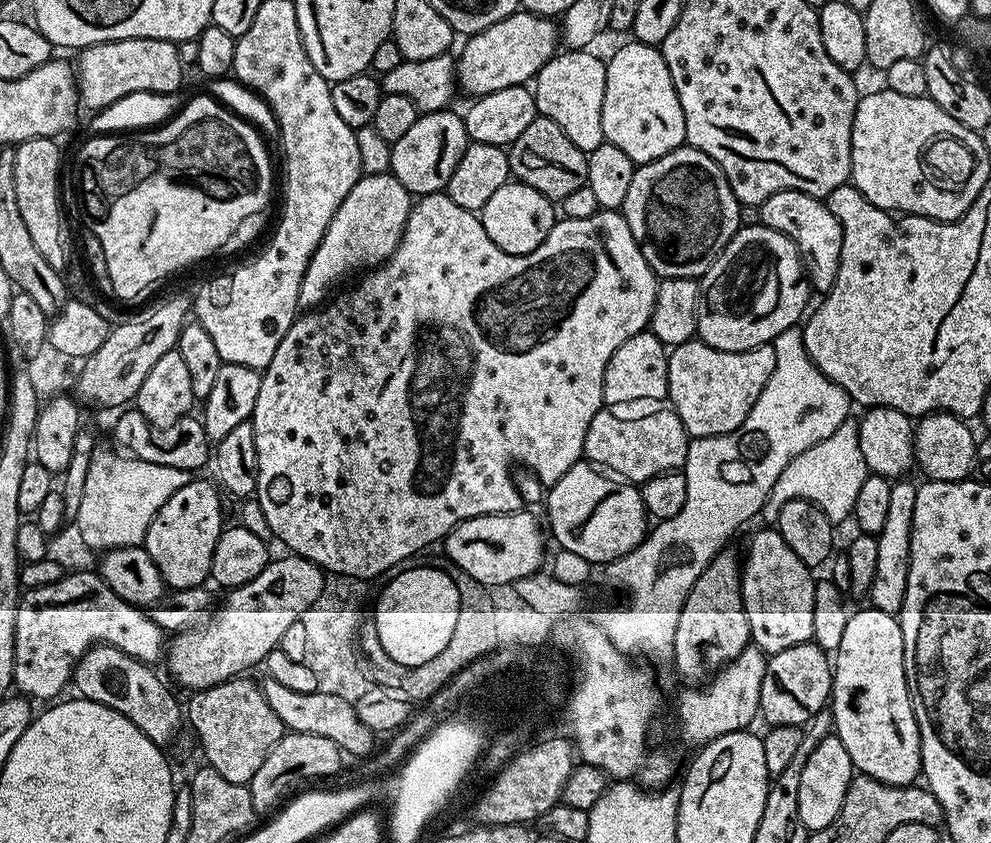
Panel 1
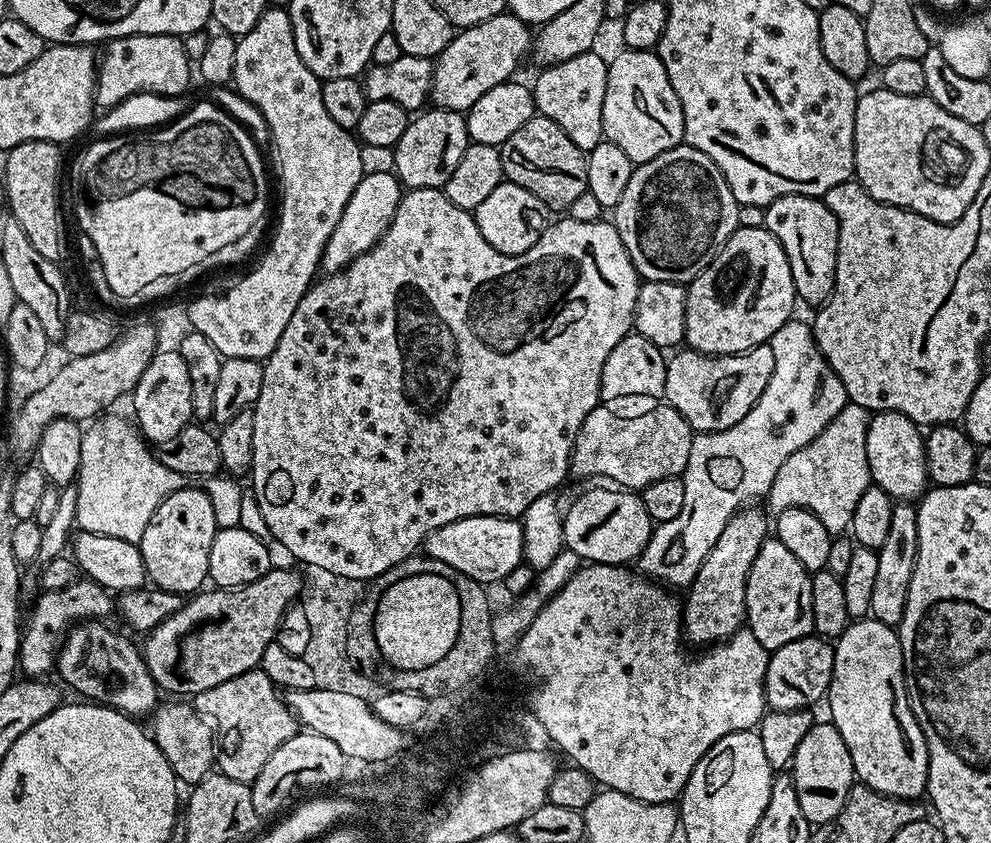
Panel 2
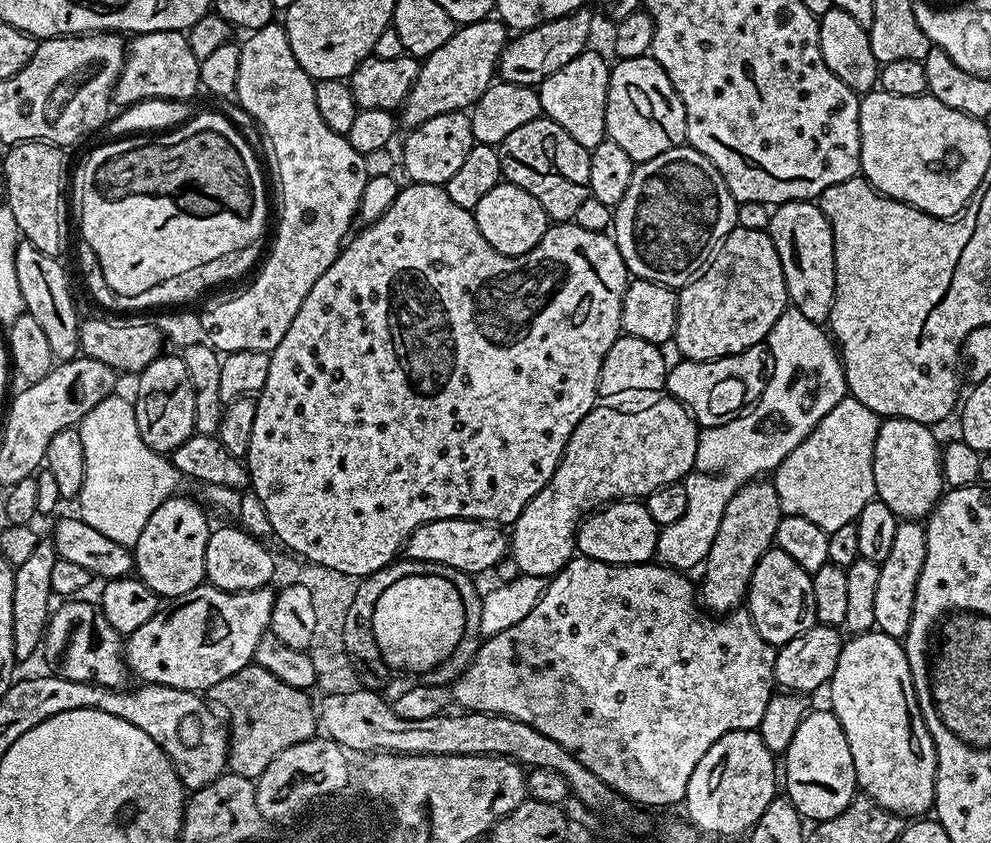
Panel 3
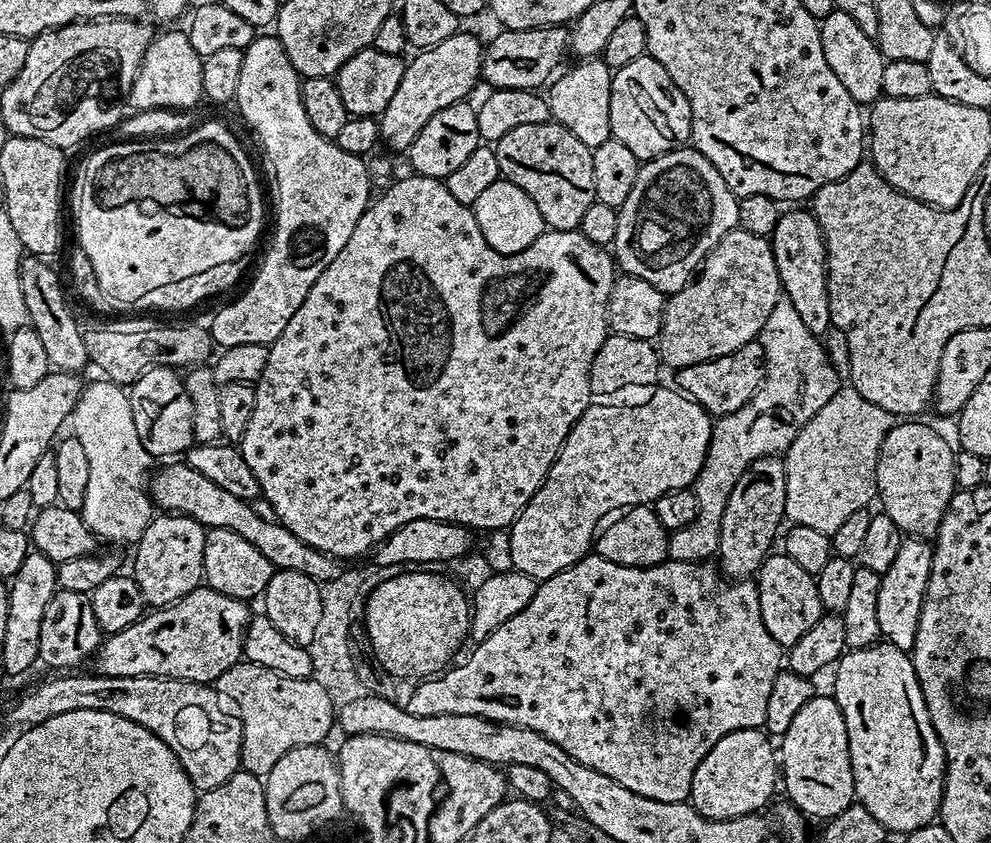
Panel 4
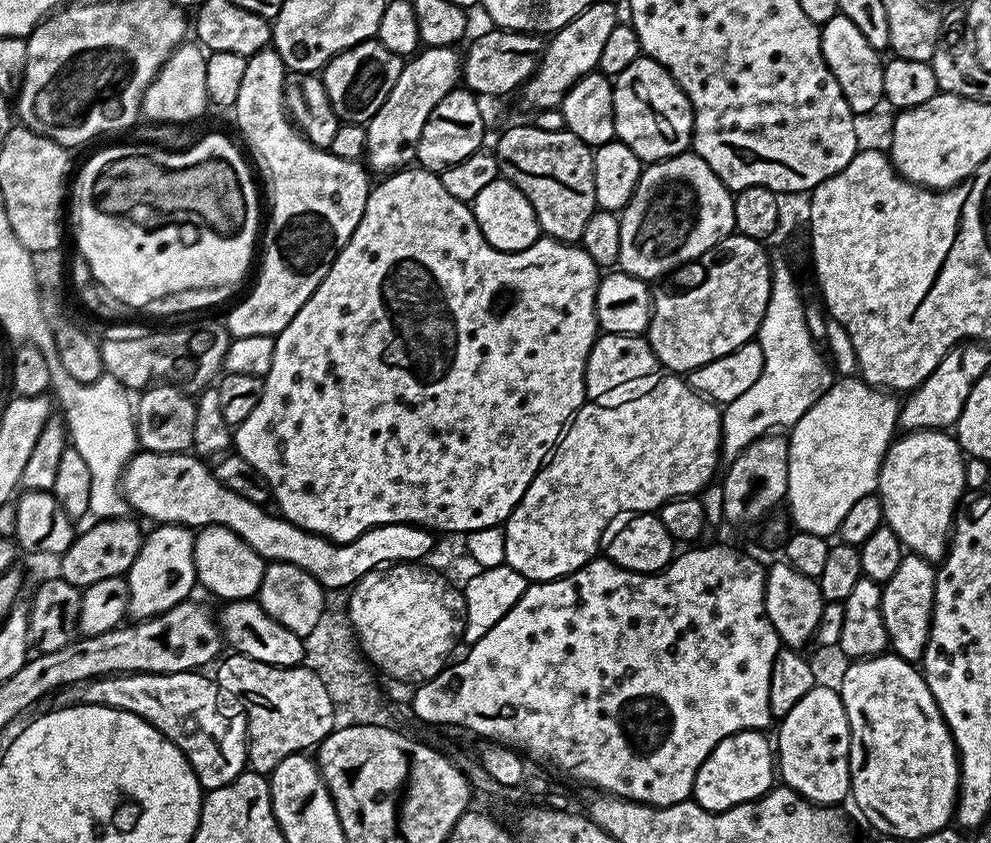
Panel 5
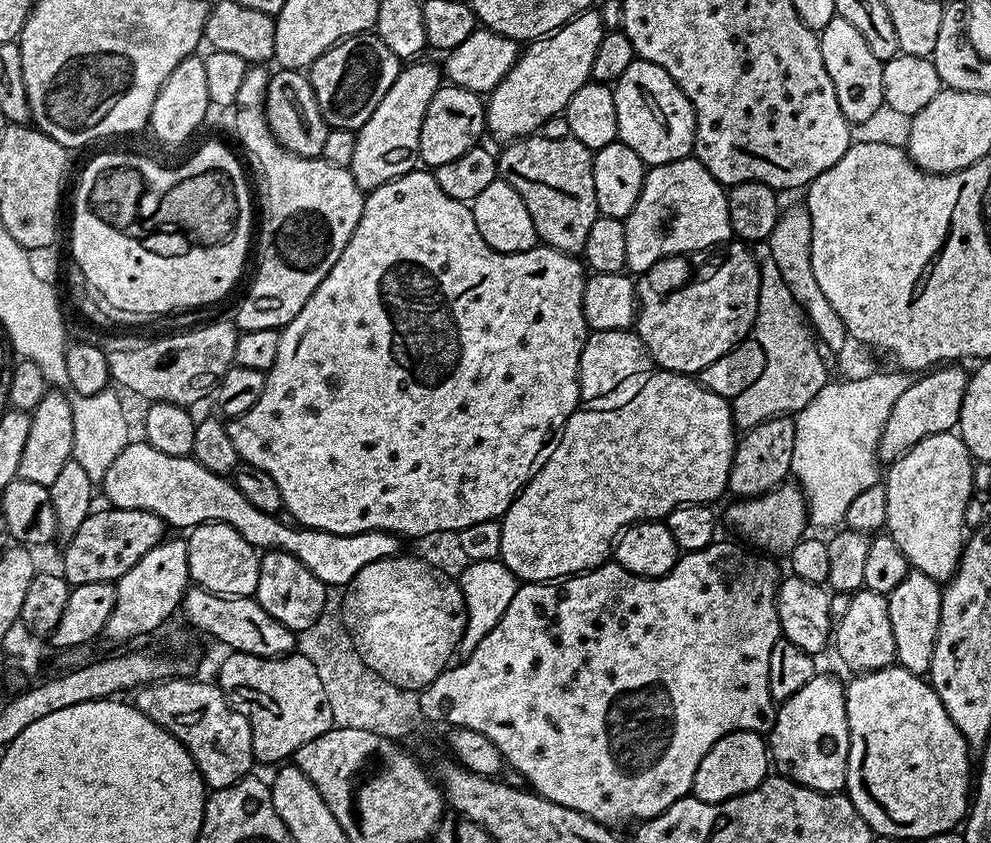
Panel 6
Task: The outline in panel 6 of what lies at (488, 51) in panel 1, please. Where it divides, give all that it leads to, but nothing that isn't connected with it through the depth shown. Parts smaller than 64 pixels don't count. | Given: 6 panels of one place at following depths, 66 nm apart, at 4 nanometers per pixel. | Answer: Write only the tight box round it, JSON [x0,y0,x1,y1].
[350,62,442,190]

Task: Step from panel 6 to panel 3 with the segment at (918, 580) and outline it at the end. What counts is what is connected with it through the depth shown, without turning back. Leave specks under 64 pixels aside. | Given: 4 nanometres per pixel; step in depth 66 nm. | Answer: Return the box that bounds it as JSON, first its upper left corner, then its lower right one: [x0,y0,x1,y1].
[874,520,926,641]

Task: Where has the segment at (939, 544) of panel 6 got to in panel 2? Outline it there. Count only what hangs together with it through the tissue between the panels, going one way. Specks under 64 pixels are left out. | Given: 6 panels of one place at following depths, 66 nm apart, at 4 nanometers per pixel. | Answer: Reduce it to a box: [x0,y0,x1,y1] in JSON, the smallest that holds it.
[866,412,929,502]

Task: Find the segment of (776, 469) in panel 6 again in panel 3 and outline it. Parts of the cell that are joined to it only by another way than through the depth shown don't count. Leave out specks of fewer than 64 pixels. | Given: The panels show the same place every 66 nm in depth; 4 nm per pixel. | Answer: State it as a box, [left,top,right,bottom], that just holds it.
[698,478,781,614]

